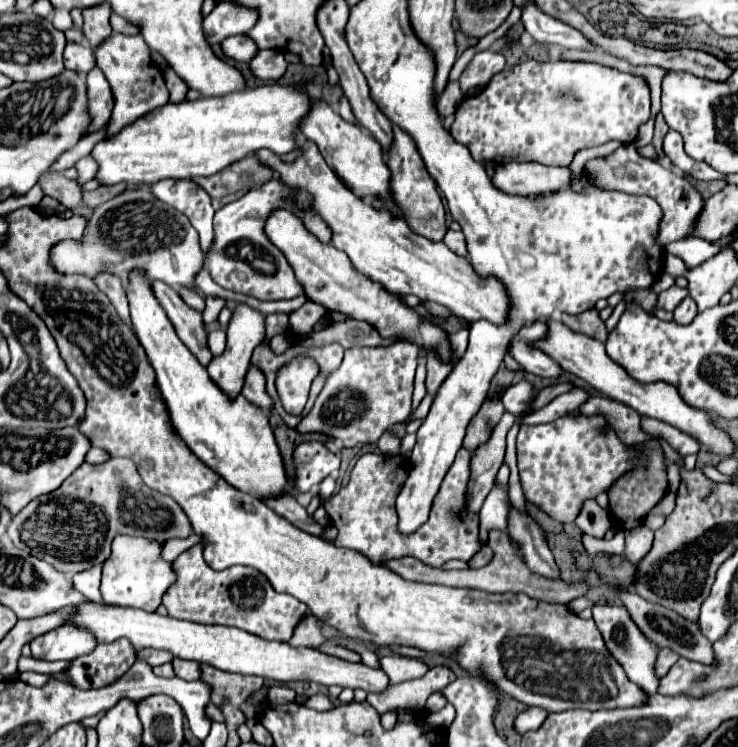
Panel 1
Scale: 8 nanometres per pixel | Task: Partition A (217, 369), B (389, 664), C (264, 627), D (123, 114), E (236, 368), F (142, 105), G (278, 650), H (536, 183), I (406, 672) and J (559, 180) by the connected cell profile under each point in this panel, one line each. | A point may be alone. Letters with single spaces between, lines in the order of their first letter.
A E
B I
C
D F
G
H J

